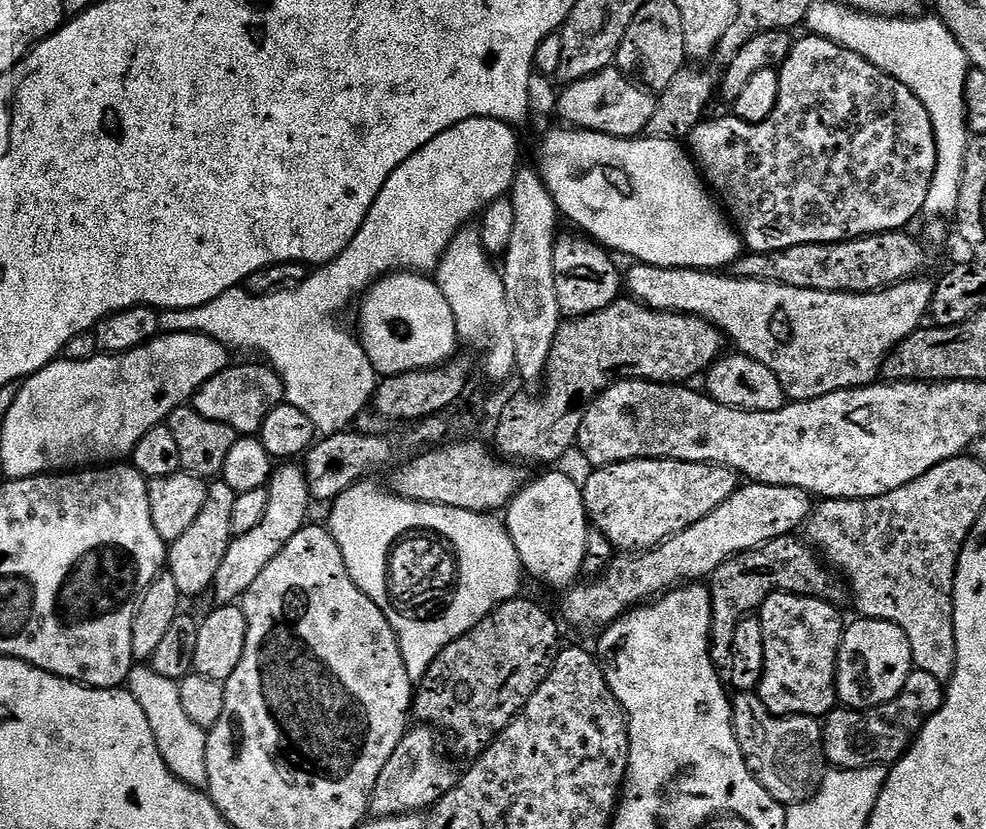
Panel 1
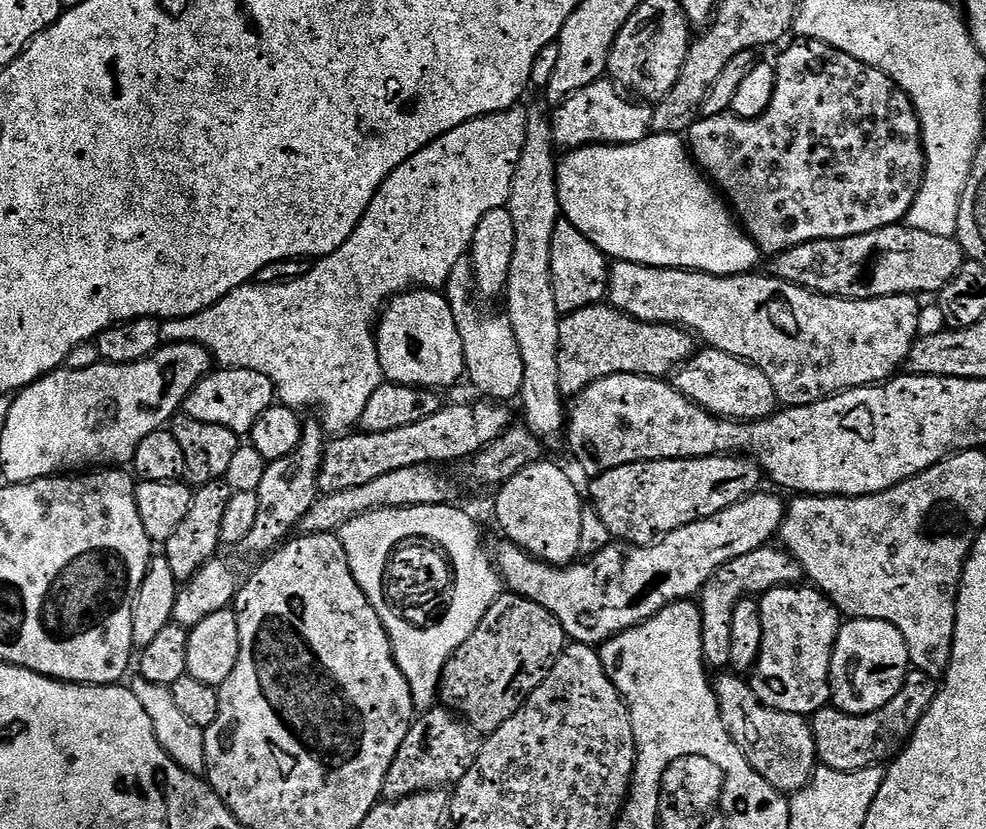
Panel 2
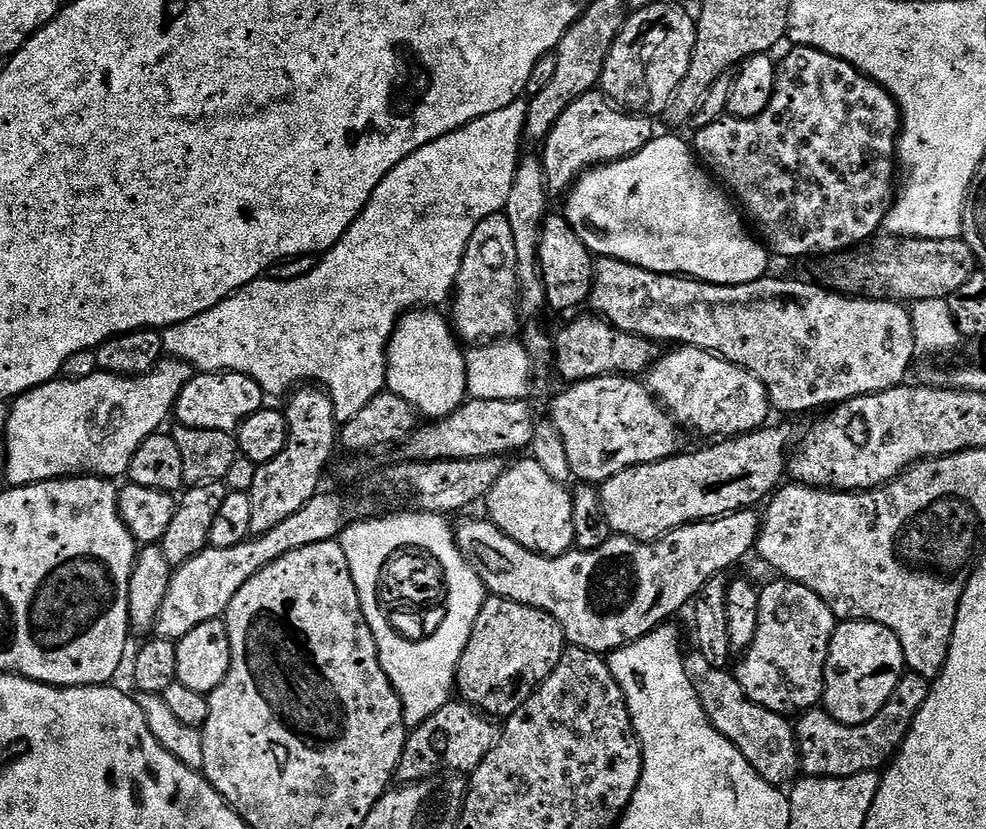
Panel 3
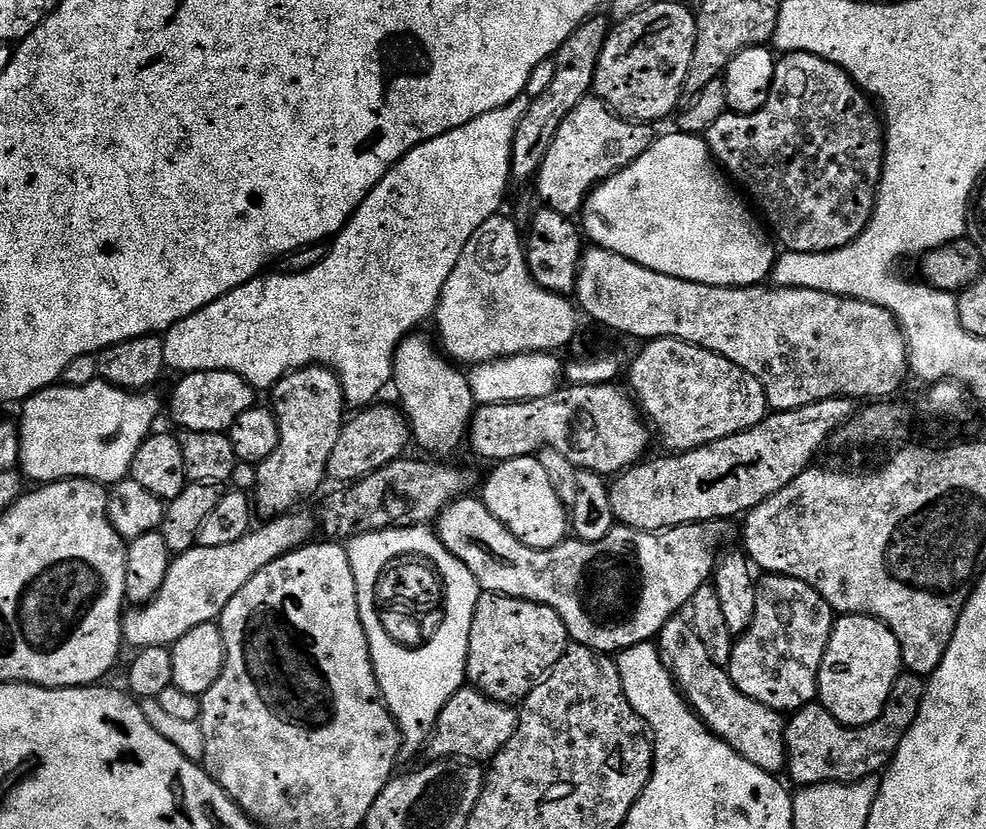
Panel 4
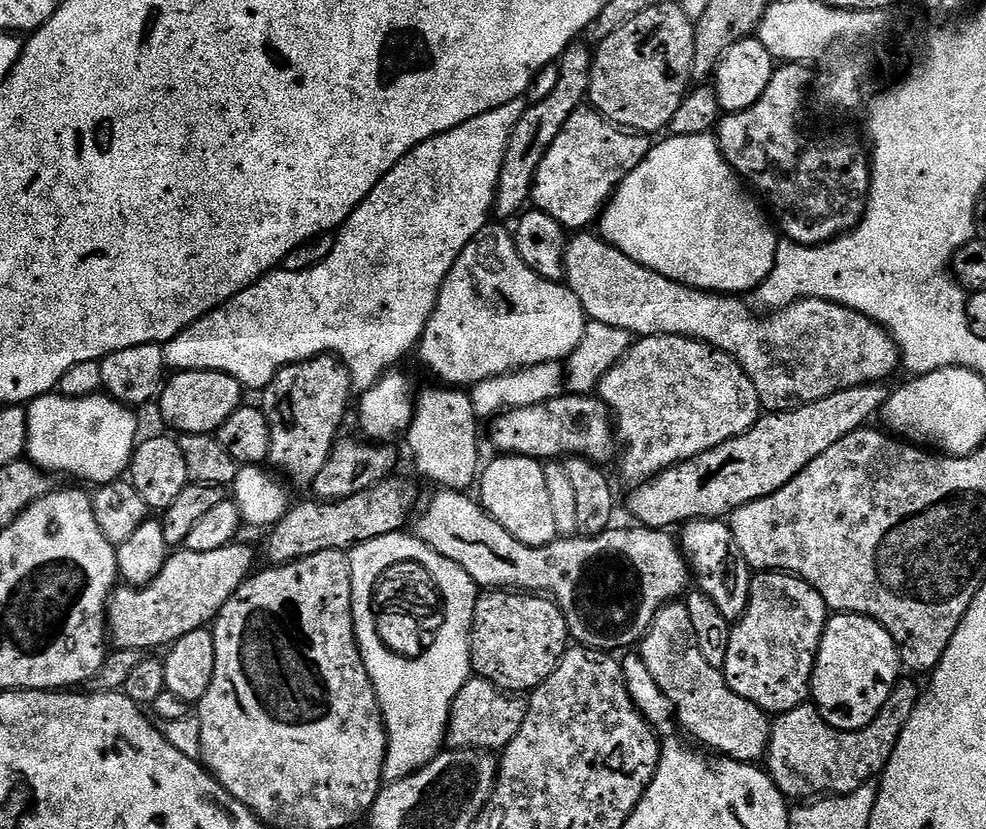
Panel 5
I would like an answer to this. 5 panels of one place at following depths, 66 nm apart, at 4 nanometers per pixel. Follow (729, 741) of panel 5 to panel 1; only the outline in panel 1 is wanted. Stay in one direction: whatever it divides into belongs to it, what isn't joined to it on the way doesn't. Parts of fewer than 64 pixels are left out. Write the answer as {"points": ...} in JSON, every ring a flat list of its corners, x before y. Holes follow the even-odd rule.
{"points":[[741,692,731,697,732,725,738,738,738,746,744,755,746,766,754,778,780,804,791,806,812,799,822,786,825,772,829,771,828,759,824,756,824,729,814,716,774,716,761,702,759,695]]}

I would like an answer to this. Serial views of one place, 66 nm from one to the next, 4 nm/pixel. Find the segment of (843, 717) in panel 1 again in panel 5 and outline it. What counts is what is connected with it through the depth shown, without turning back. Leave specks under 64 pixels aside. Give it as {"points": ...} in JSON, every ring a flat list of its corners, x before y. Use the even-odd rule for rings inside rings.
{"points":[[907,678,897,680,895,686,892,687,892,693,886,706,882,706,882,710,876,715,874,722,870,722,870,726,866,726,862,730,853,732,838,730,834,726,830,726,822,718,820,711,808,702,789,712,779,713,772,720,772,733,766,757,768,775,776,783,780,793,792,802,808,802,813,798,827,796,845,796,858,790,858,786,875,781,883,773,885,766,888,765,894,754,894,746,898,746,898,738,902,738,902,730,906,730,906,722,910,722,910,714,914,714,914,710,918,706,921,695,921,685,918,686]]}

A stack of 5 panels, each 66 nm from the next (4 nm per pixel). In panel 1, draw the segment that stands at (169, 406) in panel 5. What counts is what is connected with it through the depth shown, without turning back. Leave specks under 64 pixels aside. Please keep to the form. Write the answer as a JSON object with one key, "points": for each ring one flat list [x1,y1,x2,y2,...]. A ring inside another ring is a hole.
{"points":[[240,364,237,368,229,366,210,378,210,382,202,385,194,397,198,414,202,414,202,418,230,426,238,434,259,433,262,422,266,422,266,414,286,400,279,374,270,366,260,364]]}

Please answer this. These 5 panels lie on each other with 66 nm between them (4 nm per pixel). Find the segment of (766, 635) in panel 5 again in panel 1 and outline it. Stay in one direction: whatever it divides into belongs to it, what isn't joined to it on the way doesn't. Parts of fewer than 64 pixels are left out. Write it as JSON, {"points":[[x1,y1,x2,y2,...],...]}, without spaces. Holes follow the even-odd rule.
{"points":[[772,592,764,599,758,615,766,642,766,666,758,689,761,702,774,716,823,718,837,707,836,654,844,636,846,620,827,599]]}

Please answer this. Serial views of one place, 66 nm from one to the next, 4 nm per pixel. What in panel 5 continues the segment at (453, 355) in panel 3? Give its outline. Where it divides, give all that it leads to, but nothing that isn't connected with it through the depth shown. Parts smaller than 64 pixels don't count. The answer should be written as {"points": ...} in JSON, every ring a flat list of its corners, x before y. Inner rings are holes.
{"points":[[435,386,428,388,424,393,417,395,414,400,412,424,408,427,406,441,412,456,416,459,416,468,428,480,440,484,444,490,468,490,468,487,477,483,482,471,482,459,480,460,480,440,476,437,476,424,478,417,472,397,467,391,457,390,451,386]]}

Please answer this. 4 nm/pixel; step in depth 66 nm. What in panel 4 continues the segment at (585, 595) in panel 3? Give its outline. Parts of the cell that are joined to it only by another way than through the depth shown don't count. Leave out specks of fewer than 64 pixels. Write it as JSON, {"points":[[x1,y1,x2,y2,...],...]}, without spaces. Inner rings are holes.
{"points":[[465,498,455,500,451,506,440,513,434,524,434,531,439,536,440,541,446,546,446,550,450,550,450,554,454,554,454,558,461,560,470,570,470,574,474,574,474,578,479,582,484,592,496,592,500,596,509,596,510,598,529,600,530,602,538,602,539,604,550,606,550,610,554,610,560,615,569,637,575,643,586,646,590,650,601,654,619,654,626,651,630,646,638,646,639,644,655,641,659,637,660,631,666,626,666,622,670,622,679,613,676,611,679,608,687,609,691,605,694,594,698,594,700,587,713,579,714,569,718,563,718,551,716,552,716,547,723,542,724,535,728,532,728,527,729,525,724,522,683,524,677,528,667,528,665,532,659,533,639,532,637,528,617,526,612,529,610,534,606,534,606,538,602,538,602,542,583,544,581,540,569,538,556,548,538,550,537,548,531,548,522,542,518,542,518,538,514,538,514,534,510,534,510,530,506,530,506,526,502,526,502,522,498,522,498,518,494,518,494,514,490,514,490,510,484,505,483,499]]}

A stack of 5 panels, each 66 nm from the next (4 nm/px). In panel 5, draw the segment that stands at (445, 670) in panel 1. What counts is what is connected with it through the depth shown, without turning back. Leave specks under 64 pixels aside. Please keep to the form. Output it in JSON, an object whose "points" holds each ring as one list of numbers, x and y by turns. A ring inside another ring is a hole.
{"points":[[488,590,477,595,471,637,473,673,509,694,528,694,546,682,570,647,568,623,555,600,544,594,525,594,520,590]]}

